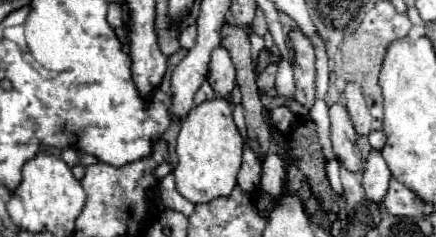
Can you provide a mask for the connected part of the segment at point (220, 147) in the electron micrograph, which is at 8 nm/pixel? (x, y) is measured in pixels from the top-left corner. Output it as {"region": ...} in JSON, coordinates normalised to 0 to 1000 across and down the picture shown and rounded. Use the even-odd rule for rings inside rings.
{"region":[[[509,414],[472,422],[445,447],[417,506],[404,650],[404,793],[427,844],[463,861],[500,827],[523,827],[541,785],[541,734],[555,692],[555,574],[532,506],[532,447]]]}

